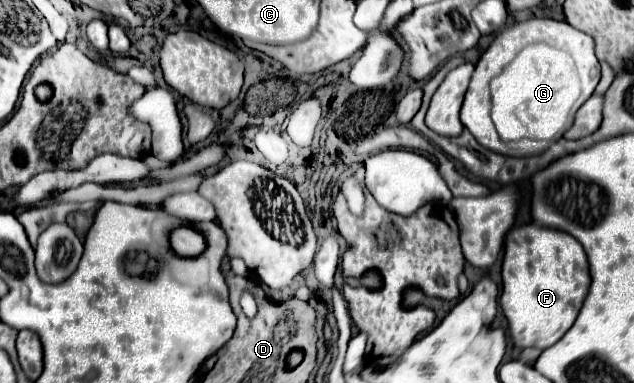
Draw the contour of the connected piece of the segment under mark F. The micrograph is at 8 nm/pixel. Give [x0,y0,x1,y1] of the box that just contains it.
[499,223,591,349]

